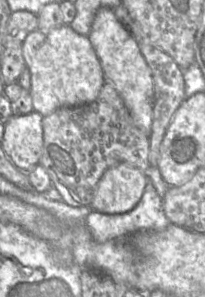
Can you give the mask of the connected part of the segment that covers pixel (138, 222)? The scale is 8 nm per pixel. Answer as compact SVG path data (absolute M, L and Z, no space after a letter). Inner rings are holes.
M149 179L142 198L131 211L121 214L92 211L85 219L85 225L98 243L125 238L140 230L163 230L169 224L162 197Z

